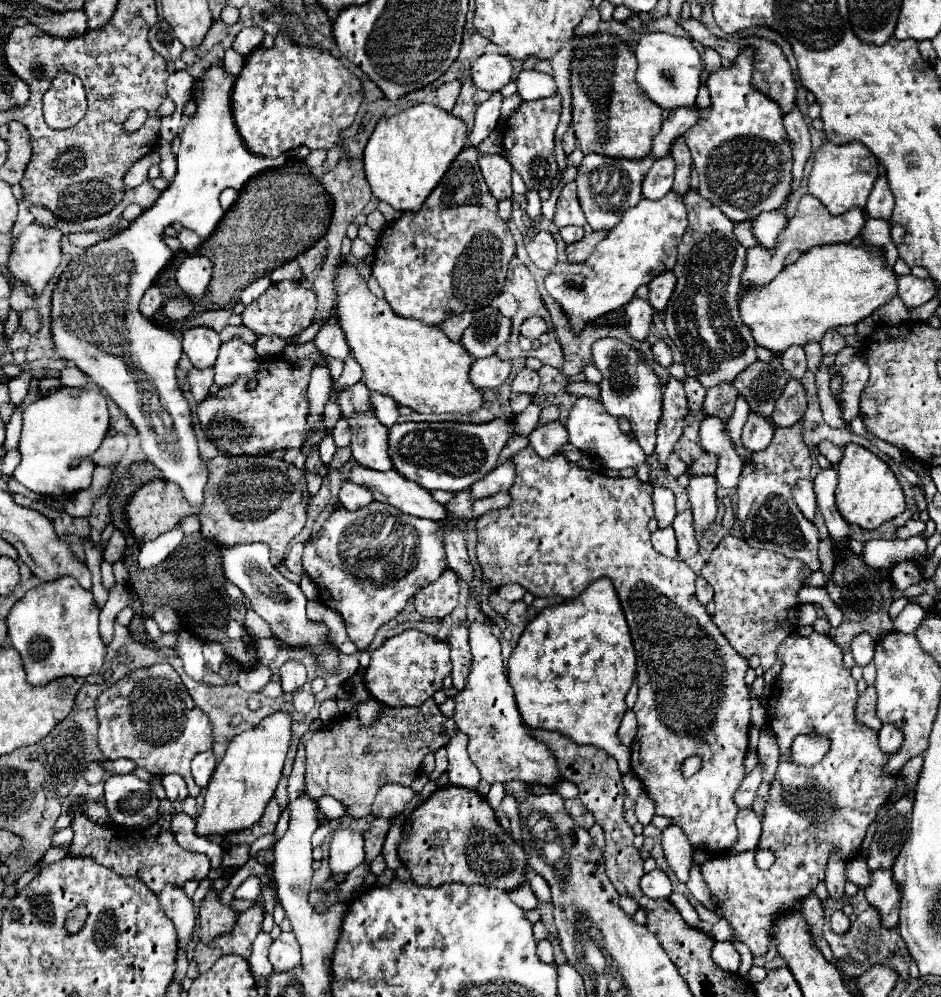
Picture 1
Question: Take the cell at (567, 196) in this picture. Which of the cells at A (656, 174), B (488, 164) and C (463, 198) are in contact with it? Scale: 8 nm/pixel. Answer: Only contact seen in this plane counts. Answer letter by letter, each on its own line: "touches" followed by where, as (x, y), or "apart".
A: apart
B: apart
C: apart

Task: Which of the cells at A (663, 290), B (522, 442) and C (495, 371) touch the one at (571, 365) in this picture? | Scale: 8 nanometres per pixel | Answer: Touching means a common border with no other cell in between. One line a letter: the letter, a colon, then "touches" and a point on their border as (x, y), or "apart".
A: apart
B: apart
C: apart

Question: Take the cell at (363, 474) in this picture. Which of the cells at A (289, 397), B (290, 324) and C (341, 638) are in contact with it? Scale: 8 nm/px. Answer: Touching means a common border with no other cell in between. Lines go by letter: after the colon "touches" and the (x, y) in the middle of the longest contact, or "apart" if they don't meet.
A: apart
B: apart
C: apart

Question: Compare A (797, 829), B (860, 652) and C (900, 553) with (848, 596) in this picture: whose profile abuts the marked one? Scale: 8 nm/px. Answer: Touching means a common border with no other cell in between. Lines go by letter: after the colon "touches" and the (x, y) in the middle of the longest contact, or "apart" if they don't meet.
A: touches (836, 642)
B: touches (860, 634)
C: touches (865, 561)

